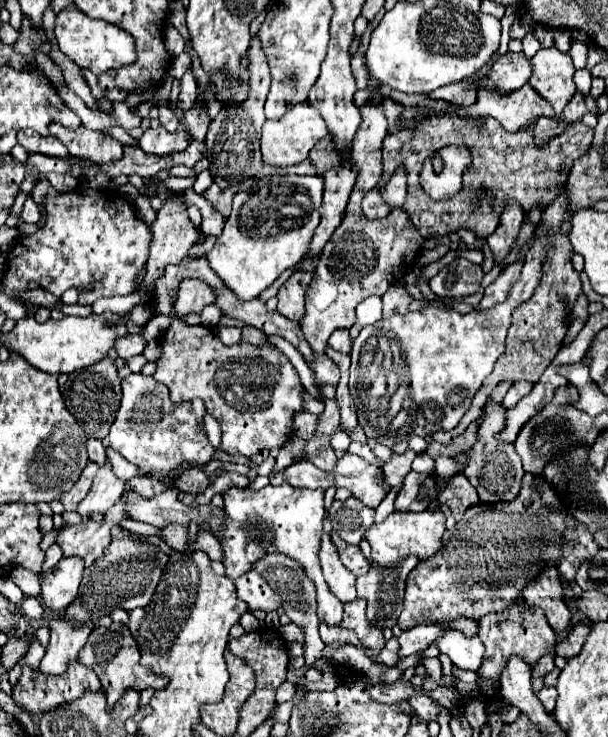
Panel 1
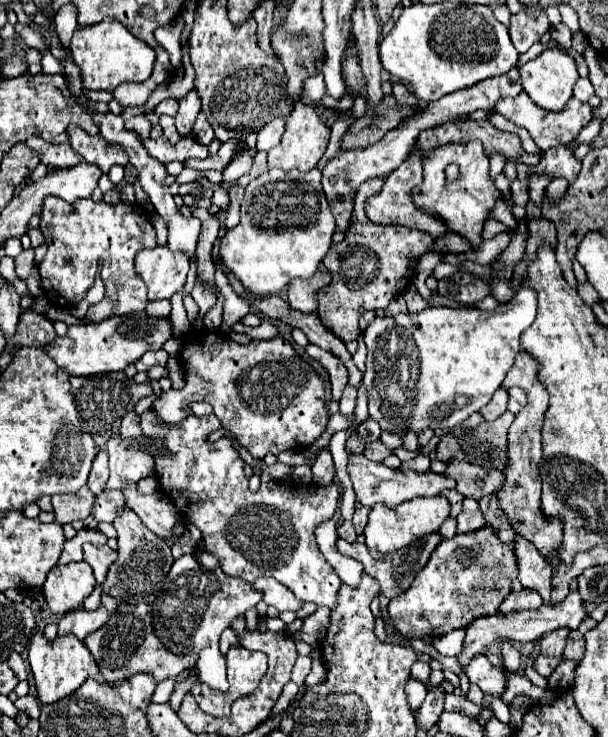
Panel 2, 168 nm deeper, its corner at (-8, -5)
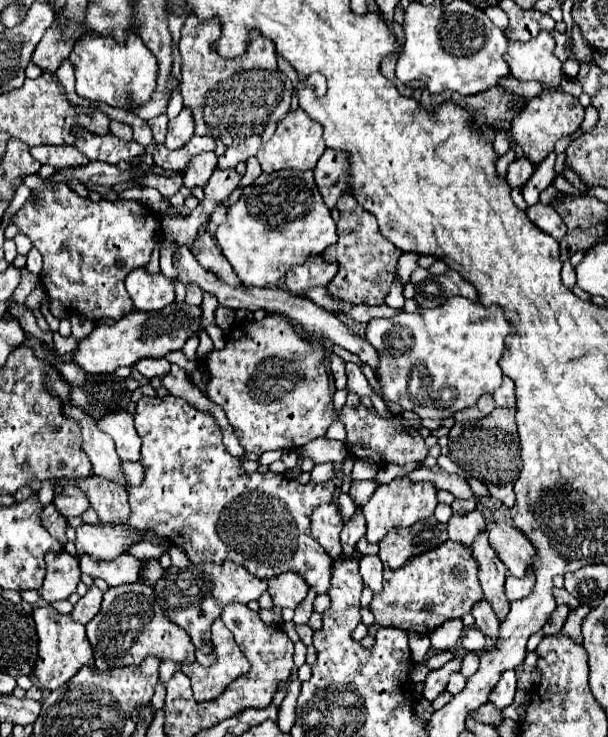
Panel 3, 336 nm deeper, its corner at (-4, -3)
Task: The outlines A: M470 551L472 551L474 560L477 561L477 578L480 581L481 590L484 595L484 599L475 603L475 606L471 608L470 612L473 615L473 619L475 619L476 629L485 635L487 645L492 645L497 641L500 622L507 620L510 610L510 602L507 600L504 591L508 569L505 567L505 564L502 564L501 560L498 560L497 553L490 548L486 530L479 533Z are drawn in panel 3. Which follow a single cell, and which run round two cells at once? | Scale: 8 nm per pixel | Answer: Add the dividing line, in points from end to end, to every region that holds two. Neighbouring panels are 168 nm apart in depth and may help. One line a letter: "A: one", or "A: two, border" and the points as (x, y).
A: two, border (484, 597), (490, 604), (499, 622)

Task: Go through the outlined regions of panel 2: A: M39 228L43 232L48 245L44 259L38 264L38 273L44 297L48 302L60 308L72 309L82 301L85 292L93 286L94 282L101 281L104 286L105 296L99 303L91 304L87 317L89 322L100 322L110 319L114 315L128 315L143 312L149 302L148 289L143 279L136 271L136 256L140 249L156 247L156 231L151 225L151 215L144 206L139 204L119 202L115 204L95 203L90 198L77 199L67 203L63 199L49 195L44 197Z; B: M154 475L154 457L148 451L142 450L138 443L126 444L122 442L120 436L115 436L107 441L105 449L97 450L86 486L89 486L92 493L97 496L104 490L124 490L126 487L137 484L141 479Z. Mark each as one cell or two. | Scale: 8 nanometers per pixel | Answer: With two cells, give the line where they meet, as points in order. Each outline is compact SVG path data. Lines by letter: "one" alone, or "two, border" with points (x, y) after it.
A: one
B: two, border (105, 449), (109, 470), (105, 489)

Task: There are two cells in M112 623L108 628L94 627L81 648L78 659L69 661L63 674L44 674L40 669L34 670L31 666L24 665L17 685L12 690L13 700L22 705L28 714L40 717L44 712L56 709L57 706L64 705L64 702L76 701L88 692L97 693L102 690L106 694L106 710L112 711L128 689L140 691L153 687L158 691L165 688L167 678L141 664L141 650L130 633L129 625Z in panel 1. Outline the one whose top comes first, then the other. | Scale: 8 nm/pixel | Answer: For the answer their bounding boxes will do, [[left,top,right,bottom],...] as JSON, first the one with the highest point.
[[78,622,167,710],[12,659,102,717]]

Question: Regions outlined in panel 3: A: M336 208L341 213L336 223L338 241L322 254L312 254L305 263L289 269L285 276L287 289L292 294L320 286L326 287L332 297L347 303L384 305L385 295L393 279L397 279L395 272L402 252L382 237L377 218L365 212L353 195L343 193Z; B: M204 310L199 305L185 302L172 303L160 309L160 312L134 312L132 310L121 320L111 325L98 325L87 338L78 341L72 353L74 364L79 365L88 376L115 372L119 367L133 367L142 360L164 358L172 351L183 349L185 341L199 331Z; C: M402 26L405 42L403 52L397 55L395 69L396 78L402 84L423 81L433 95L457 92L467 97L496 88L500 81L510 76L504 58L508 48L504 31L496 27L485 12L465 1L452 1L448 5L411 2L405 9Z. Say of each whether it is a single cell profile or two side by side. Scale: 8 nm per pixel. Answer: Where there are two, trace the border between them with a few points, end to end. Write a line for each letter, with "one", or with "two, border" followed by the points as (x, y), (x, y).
A: two, border (322, 254), (321, 256), (326, 261), (334, 261), (337, 264), (337, 270), (326, 286)
B: one
C: one

